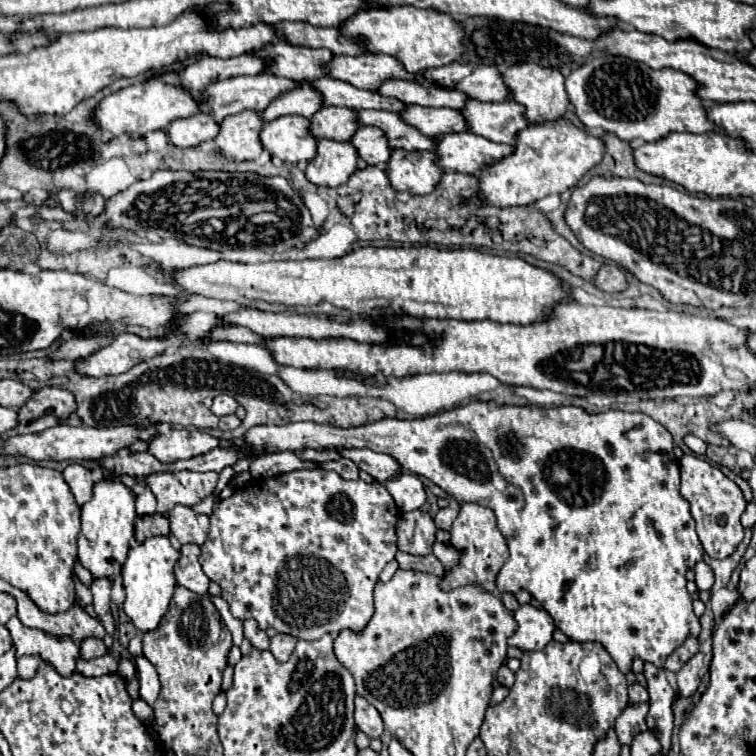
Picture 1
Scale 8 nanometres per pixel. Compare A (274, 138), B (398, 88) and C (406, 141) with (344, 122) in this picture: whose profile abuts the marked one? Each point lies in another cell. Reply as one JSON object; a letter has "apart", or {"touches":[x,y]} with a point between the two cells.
{"A":{"touches":[311,130]},"B":"apart","C":{"touches":[357,118]}}

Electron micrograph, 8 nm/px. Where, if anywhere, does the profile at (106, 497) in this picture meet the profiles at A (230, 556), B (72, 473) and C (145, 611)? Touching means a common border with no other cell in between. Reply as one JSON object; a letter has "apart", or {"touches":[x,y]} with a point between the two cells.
{"A":"apart","B":{"touches":[90,495]},"C":{"touches":[125,560]}}

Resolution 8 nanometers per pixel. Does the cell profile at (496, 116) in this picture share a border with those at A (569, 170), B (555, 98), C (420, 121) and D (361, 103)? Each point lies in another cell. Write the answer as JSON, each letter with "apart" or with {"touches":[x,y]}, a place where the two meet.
{"A":{"touches":[520,133]},"B":{"touches":[524,110]},"C":{"touches":[465,120]},"D":"apart"}

